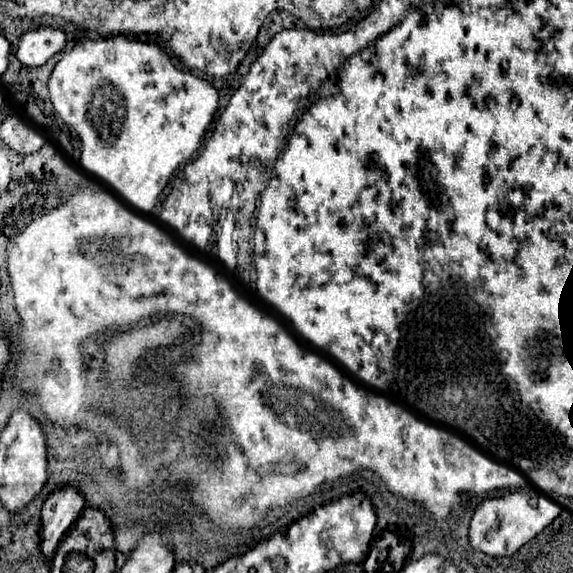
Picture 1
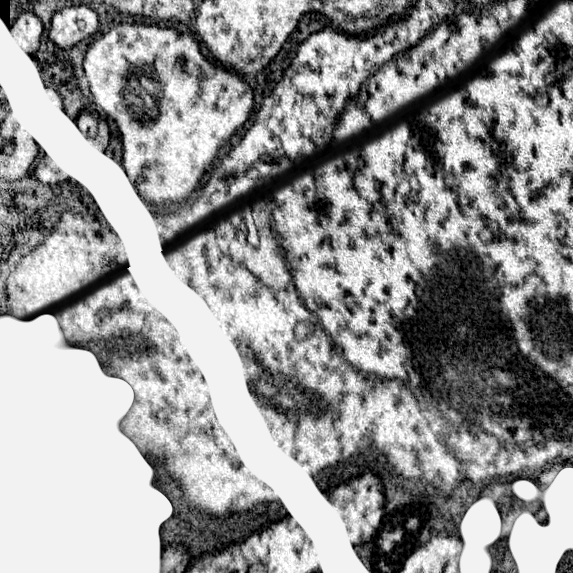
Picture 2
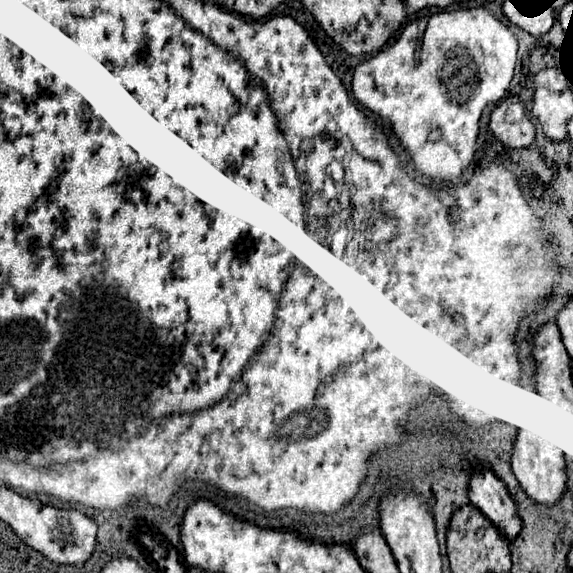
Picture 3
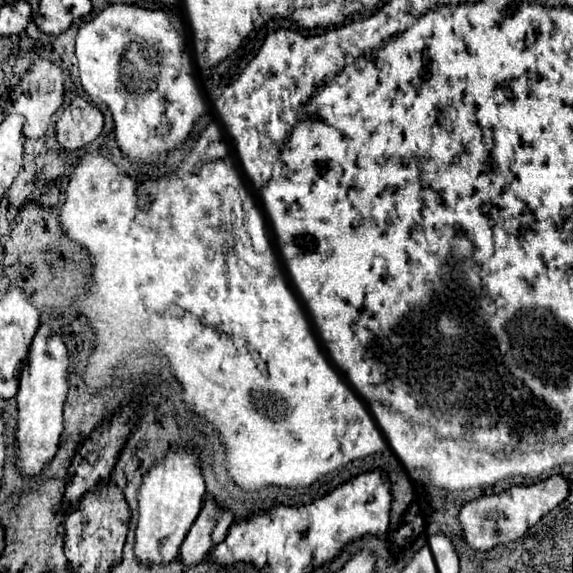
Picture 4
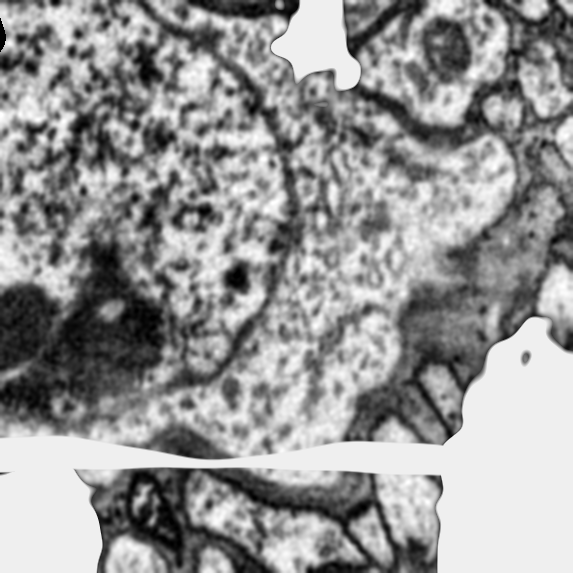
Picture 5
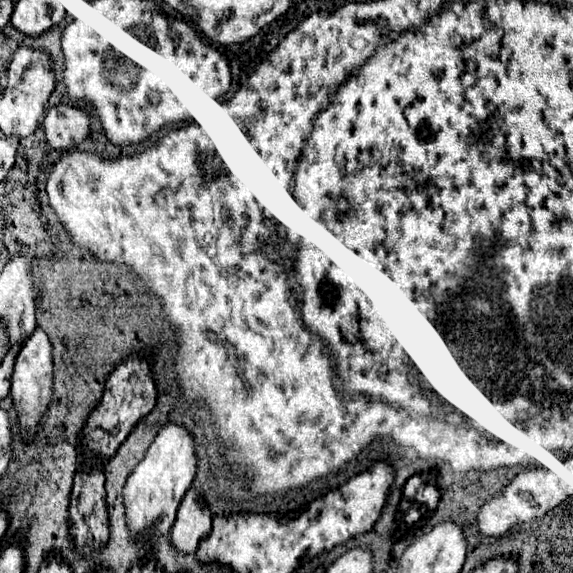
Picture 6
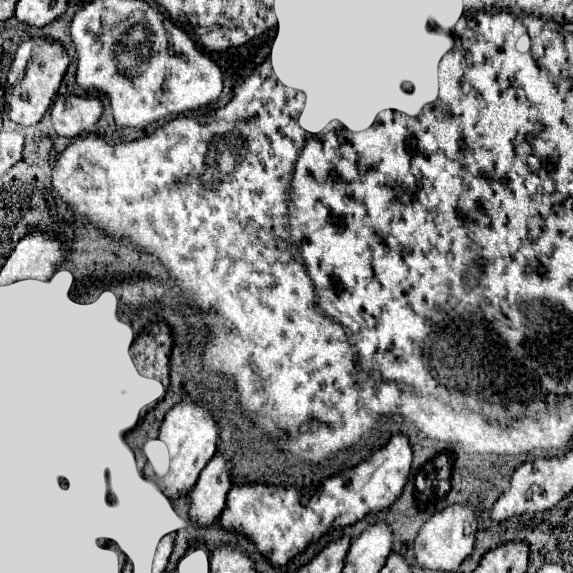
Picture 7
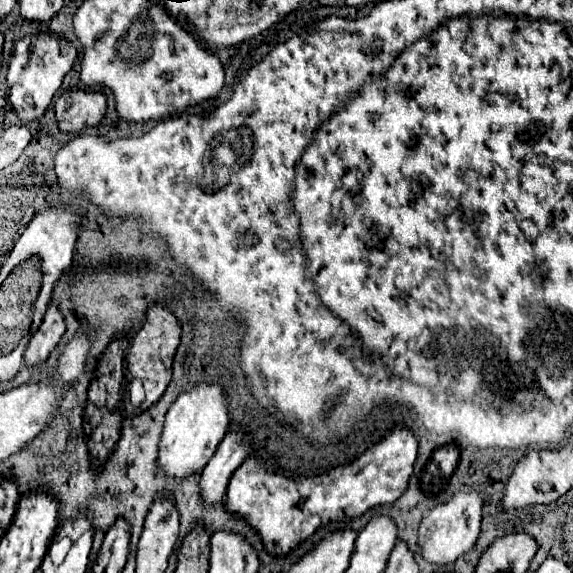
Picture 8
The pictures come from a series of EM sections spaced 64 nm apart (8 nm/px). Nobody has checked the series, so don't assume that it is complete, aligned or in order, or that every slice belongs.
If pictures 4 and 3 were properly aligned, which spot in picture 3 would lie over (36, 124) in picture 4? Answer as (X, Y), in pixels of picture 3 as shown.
(552, 119)

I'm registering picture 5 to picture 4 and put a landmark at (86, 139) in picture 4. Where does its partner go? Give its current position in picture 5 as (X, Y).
(497, 126)

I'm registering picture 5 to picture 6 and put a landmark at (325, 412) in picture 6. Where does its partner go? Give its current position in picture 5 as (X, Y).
(233, 389)

